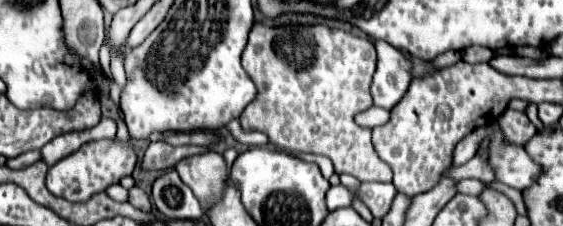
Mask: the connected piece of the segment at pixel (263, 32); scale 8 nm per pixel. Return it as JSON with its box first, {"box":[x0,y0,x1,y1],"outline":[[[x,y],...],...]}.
{"box":[239,22,393,182],"outline":[[[255,22],[243,52],[243,68],[257,84],[259,96],[239,116],[241,126],[247,132],[265,132],[279,150],[297,150],[327,156],[331,158],[337,174],[351,174],[361,182],[391,182],[393,172],[389,164],[385,164],[377,156],[371,144],[371,128],[363,128],[355,122],[355,114],[373,106],[371,78],[375,74],[375,66],[377,54],[369,38],[361,38],[325,24],[267,26],[263,22]]]}

